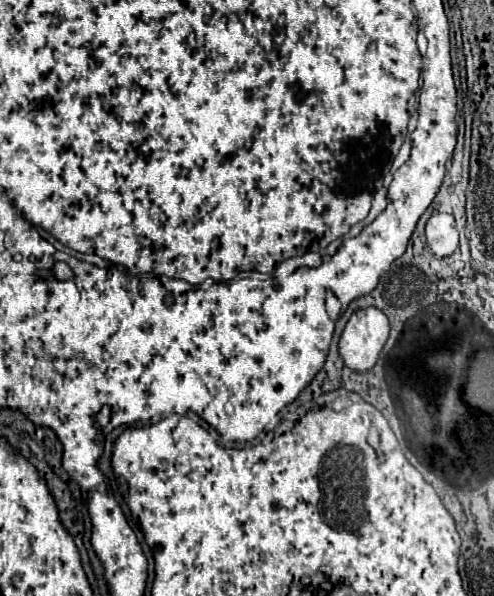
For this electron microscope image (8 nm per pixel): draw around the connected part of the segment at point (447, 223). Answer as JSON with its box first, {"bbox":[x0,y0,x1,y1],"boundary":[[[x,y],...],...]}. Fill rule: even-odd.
{"bbox":[425,212,459,258],"boundary":[[[435,212],[427,226],[425,226],[425,236],[431,252],[437,258],[451,256],[459,248],[459,232],[457,232],[457,222],[451,214]]]}

